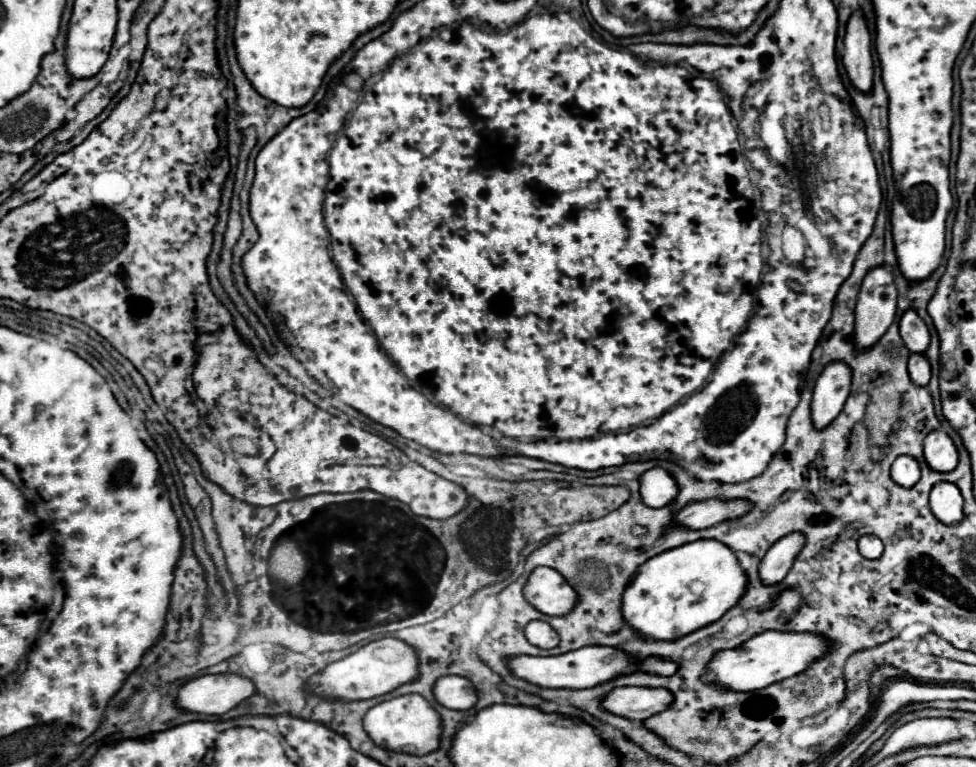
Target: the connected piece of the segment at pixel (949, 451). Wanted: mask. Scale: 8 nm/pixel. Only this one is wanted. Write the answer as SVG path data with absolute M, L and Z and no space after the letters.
M935 429L925 437L925 461L931 469L941 473L953 471L957 467L957 447L943 429Z

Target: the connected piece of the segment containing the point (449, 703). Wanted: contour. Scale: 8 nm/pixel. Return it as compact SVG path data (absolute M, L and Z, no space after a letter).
M457 675L441 677L437 679L433 691L435 691L435 699L447 709L467 711L473 709L477 703L475 685L465 677L457 677Z

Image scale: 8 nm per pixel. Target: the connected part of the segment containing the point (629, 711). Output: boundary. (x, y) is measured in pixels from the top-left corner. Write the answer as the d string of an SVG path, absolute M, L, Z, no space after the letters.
M615 687L603 699L603 709L621 717L645 721L665 711L671 703L673 693L663 687Z

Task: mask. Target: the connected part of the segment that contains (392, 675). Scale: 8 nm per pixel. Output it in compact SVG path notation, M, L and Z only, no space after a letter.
M381 637L377 641L363 645L349 657L327 665L323 669L323 673L317 673L311 677L307 687L323 697L355 701L355 699L371 699L371 697L379 697L379 695L387 695L387 693L395 691L397 687L411 683L413 679L419 679L417 649L397 637Z

